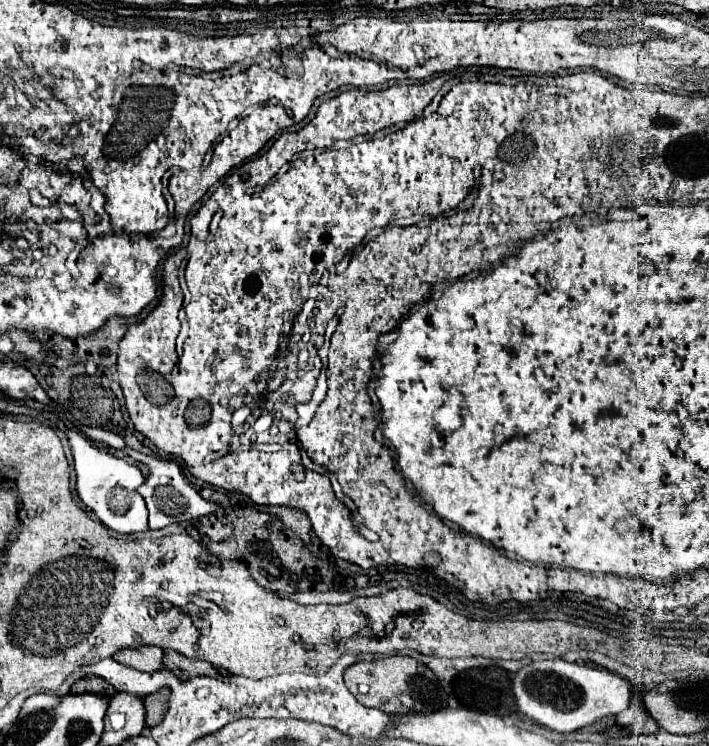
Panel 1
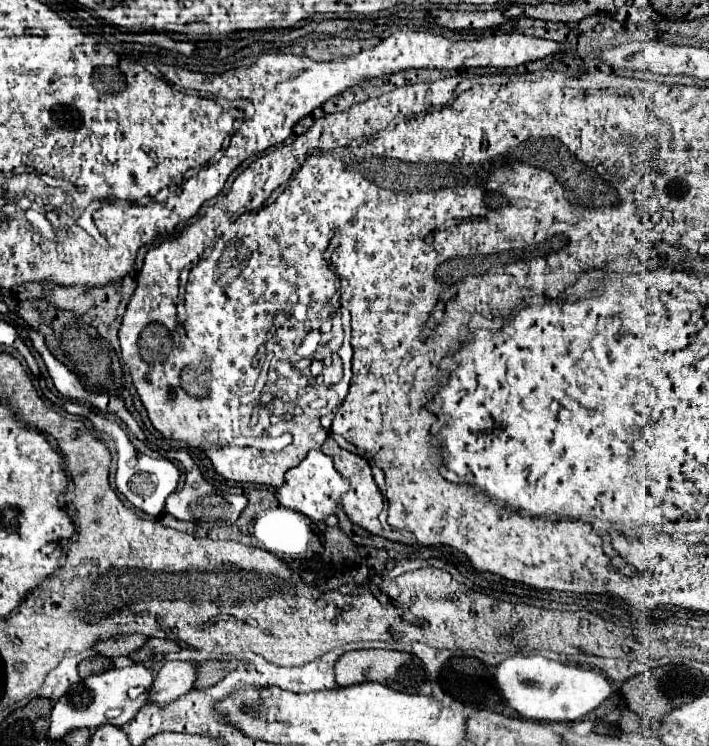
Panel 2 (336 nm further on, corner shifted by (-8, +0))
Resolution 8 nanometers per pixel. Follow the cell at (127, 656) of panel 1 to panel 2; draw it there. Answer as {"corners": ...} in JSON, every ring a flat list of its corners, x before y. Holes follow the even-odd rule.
{"corners":[[130,634,130,636,116,636,116,638,108,638,104,642,98,642,94,646,94,650,102,656,108,658,118,658,118,656,130,656,136,650,140,650,146,644,146,636,144,634]]}

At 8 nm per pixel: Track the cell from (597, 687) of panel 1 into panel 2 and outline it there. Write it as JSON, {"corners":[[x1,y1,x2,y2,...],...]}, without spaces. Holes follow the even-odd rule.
{"corners":[[518,654,506,658,496,668,494,678,508,706,514,708,522,718,536,722,576,722,598,708,614,692,610,680,598,670,562,664,536,654]]}

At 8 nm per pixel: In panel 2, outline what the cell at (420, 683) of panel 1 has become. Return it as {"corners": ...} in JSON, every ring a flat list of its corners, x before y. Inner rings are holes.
{"corners":[[352,650,344,652,336,666,336,682,338,686,354,686,362,684,366,680,374,680,380,684,386,684,400,692,412,692,412,694,430,694,430,680,426,674,426,666,422,666,422,660,418,656,412,656,408,652,396,652,396,650]]}

